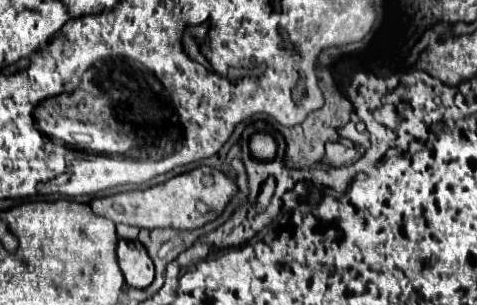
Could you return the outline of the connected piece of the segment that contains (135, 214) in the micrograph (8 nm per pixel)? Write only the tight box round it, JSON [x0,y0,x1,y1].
[90,167,238,231]

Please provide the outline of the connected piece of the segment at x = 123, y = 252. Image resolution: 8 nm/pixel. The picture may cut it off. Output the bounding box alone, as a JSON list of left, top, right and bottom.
[118,241,154,289]

